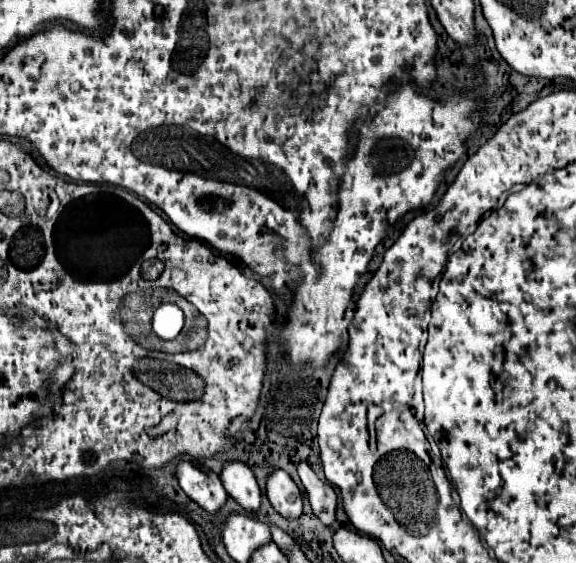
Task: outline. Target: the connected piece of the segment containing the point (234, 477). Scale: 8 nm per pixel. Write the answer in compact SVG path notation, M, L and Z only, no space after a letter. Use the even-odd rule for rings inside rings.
M240 461L224 463L220 479L230 497L234 497L244 509L258 511L260 507L260 487L252 469Z

